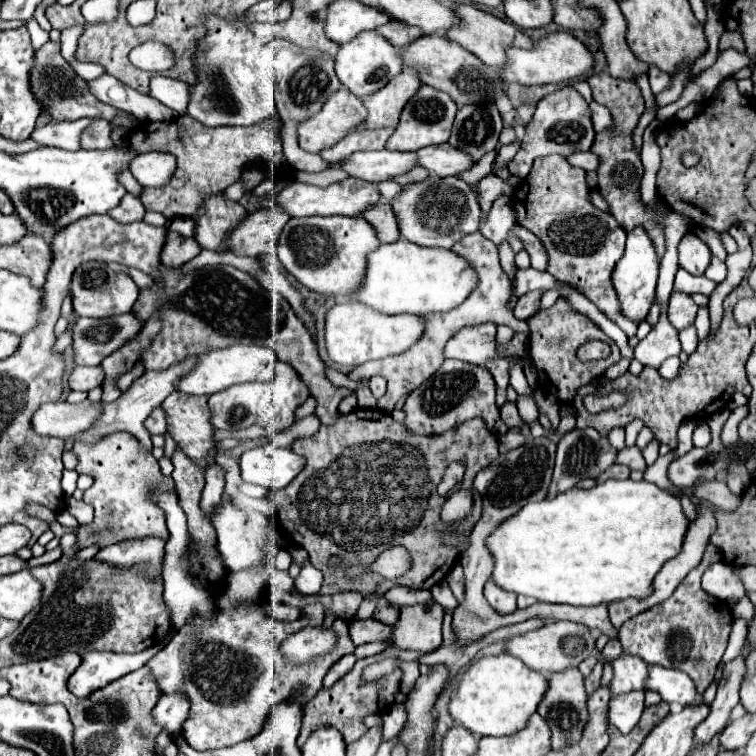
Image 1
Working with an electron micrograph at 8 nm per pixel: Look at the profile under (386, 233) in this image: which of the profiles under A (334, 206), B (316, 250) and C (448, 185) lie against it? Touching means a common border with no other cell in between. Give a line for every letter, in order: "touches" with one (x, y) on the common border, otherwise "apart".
A: touches (370, 206)
B: touches (372, 227)
C: touches (396, 217)

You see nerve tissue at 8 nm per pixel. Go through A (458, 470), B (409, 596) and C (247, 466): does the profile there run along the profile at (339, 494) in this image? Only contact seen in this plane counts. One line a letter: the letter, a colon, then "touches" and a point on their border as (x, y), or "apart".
A: touches (444, 472)
B: touches (401, 585)
C: touches (298, 474)

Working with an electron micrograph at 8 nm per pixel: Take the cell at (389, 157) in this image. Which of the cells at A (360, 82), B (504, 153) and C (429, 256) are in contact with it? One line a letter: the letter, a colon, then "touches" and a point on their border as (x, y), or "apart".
A: apart
B: apart
C: apart

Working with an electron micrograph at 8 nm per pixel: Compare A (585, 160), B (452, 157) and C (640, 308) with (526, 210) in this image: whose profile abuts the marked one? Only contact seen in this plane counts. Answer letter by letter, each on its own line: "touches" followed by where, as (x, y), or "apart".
A: touches (574, 166)
B: apart
C: touches (615, 289)

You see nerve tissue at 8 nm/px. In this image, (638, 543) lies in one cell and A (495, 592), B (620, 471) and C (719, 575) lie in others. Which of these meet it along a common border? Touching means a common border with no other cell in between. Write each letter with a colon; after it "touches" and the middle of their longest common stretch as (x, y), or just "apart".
A: touches (502, 588)
B: touches (613, 478)
C: apart

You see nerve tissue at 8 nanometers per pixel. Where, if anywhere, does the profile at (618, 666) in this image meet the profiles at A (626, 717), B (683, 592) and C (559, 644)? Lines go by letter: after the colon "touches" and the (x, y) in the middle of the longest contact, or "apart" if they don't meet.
A: touches (627, 692)
B: touches (638, 656)
C: apart

